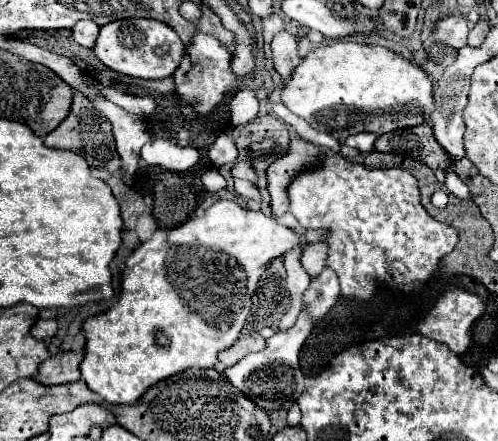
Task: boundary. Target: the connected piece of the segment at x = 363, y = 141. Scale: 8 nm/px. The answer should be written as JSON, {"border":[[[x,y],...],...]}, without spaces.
{"border":[[[361,132],[361,134],[355,134],[355,136],[349,136],[347,140],[343,140],[347,146],[353,146],[361,152],[371,152],[373,150],[373,142],[377,140],[375,134],[371,132]]]}

